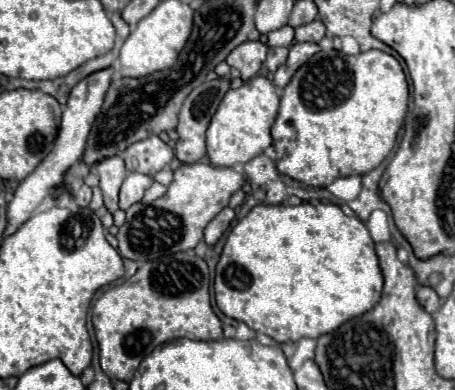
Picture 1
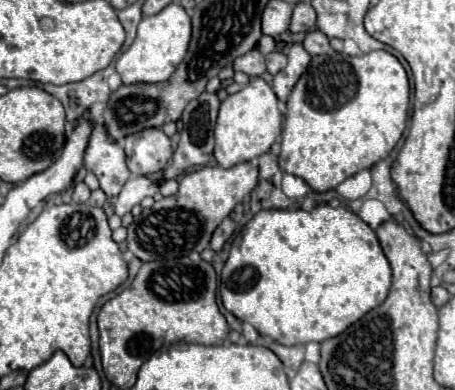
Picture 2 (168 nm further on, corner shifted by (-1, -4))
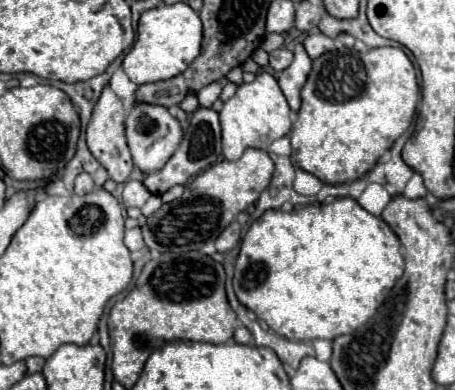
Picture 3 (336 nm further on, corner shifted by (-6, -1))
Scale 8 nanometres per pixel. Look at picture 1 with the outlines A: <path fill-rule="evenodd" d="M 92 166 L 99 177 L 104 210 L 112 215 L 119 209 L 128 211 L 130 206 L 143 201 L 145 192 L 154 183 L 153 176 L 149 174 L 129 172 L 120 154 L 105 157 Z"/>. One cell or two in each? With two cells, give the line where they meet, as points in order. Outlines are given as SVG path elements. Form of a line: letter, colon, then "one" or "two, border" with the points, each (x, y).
A: two, border (129, 172), (119, 188), (117, 201), (119, 208)

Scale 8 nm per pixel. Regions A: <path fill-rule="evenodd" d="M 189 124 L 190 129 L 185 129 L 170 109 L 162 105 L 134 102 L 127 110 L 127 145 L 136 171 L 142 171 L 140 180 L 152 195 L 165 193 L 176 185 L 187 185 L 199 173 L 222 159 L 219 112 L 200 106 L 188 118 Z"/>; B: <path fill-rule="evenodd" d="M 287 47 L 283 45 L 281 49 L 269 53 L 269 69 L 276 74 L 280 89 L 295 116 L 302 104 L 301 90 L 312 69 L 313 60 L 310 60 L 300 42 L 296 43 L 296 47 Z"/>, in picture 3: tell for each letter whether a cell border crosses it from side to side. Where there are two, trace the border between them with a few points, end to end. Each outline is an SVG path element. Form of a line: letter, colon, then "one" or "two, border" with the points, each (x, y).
A: two, border (184, 128), (179, 145), (166, 162), (159, 169), (142, 175)
B: two, border (292, 48), (293, 59), (291, 63), (275, 73)

